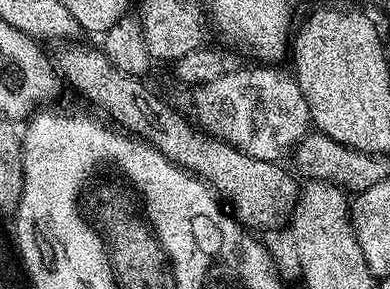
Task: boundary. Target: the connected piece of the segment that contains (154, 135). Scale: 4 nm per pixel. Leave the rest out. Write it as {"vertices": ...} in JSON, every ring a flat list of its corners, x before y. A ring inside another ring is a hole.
{"vertices":[[76,45,65,46,68,47,65,49,65,51,60,51,57,53,57,55,54,55,55,66,58,68,59,74,63,76,63,78,67,81,67,84,69,81,69,83,80,94,85,95,85,97,88,98,90,102,97,103,98,106,104,107,105,113,113,119,113,121,111,120,111,122,115,124,117,128,123,129,125,132,131,133,137,139,144,140,144,142,151,145,154,149,158,149,161,153,163,153,165,157,167,157,167,159,175,165,175,167,180,167,183,169,183,171,191,171,197,179,201,179,203,183,208,184,208,186,212,188,213,192,215,192,215,194,219,196,219,198,223,200,225,204,227,204,227,206,230,208,231,214,234,216,236,222,239,223,241,227,245,229,257,229,256,227,280,227,283,225,283,223,285,226,285,224,287,224,289,220,291,220,292,212,296,210,296,200,298,198,298,183,296,187,297,176,293,174,291,170,289,170,290,172,288,172,286,168,279,167,281,164,276,161,262,161,261,159,255,159,254,157,250,157,246,153,242,153,241,151,239,151,238,148,231,147,229,143,224,143,221,141,221,139,215,139,212,135,209,135,207,131,197,126,197,124,193,122,193,120,189,118,189,116,188,120,186,116,182,115,178,111,175,111,175,109,172,108,166,100,159,99,159,97,156,96,155,93,152,92,146,84,144,84,145,80,143,78,131,75,130,73,122,73,120,69,115,67,114,64,112,64,111,61,109,61,109,59,104,56,103,50,96,49,96,51,87,51,87,49,84,47,72,46]]}

